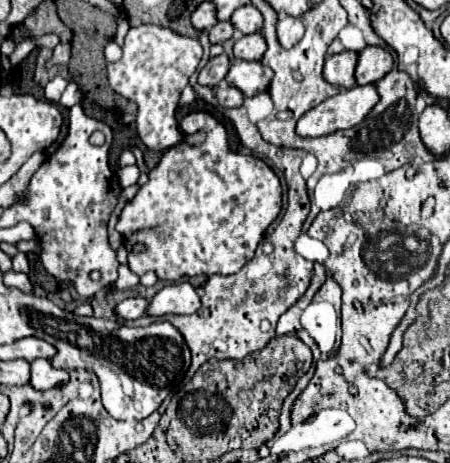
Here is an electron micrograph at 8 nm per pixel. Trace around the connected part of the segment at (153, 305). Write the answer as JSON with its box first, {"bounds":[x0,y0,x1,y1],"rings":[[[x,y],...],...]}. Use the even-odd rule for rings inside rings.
{"bounds":[147,284,201,316],"rings":[[[169,284],[161,288],[155,298],[149,302],[147,314],[165,316],[165,314],[193,314],[201,306],[201,298],[193,284]]]}

